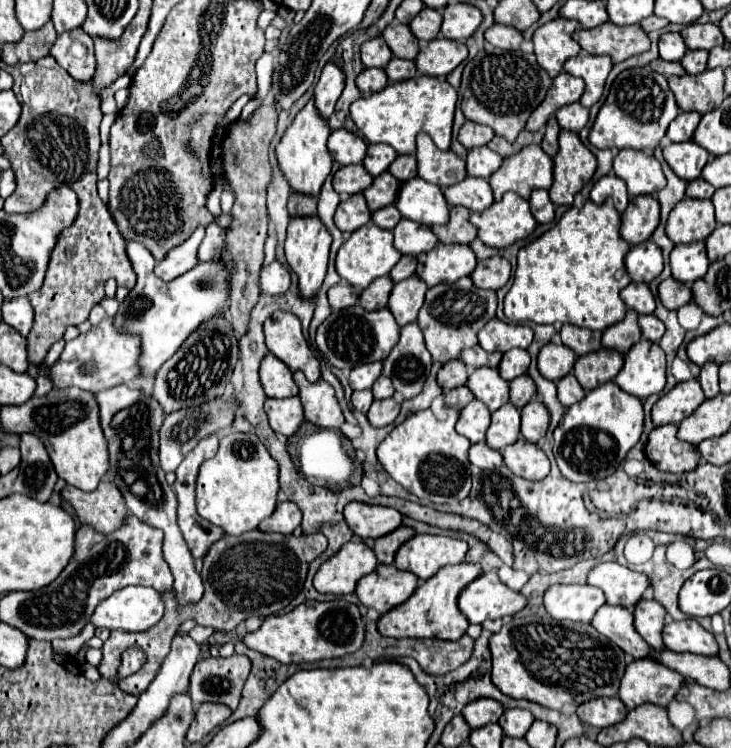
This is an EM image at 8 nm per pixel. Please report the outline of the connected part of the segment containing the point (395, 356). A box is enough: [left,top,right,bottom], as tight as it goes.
[383,323,431,399]

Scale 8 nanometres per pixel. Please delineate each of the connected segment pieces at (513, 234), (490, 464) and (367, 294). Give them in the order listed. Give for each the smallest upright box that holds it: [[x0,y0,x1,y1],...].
[[469,193,537,249],[469,441,503,469],[359,277,393,311]]

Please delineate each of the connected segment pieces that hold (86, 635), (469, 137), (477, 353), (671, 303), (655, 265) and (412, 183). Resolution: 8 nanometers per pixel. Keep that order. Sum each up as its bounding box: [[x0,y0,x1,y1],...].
[[53,623,95,655],[459,121,495,149],[461,345,503,369],[659,277,691,309],[625,239,663,283],[395,177,449,225]]

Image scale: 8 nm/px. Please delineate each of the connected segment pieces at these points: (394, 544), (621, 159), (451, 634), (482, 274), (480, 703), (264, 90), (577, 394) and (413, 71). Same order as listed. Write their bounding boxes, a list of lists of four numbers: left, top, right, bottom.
[[357,527,413,563],[613,149,665,195],[377,563,483,641],[471,255,511,291],[461,697,505,729],[240,53,273,119],[557,373,585,407],[385,57,417,81]]

